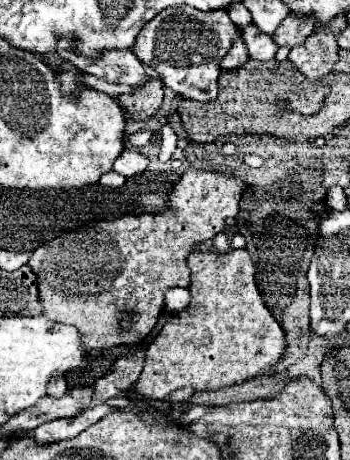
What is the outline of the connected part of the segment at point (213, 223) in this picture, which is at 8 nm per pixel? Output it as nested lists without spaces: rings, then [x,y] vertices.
[[[187,167],[171,191],[169,209],[165,213],[123,215],[111,221],[91,221],[37,247],[29,259],[29,267],[37,275],[43,315],[53,321],[75,325],[85,335],[83,341],[89,349],[141,343],[143,337],[157,325],[159,313],[165,305],[165,291],[171,287],[189,287],[187,257],[191,247],[225,229],[225,219],[239,213],[239,199],[245,187],[247,183],[239,177]]]

